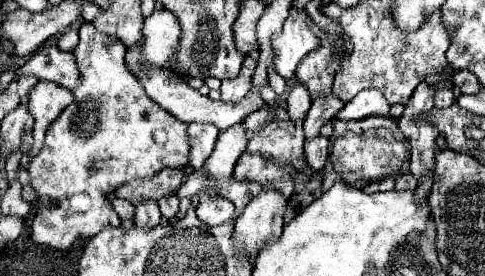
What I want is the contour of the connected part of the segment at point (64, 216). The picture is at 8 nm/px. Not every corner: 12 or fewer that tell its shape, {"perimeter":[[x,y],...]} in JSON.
{"perimeter":[[90,22],[74,102],[28,164],[32,240],[70,250],[120,218],[108,194],[190,164]]}

